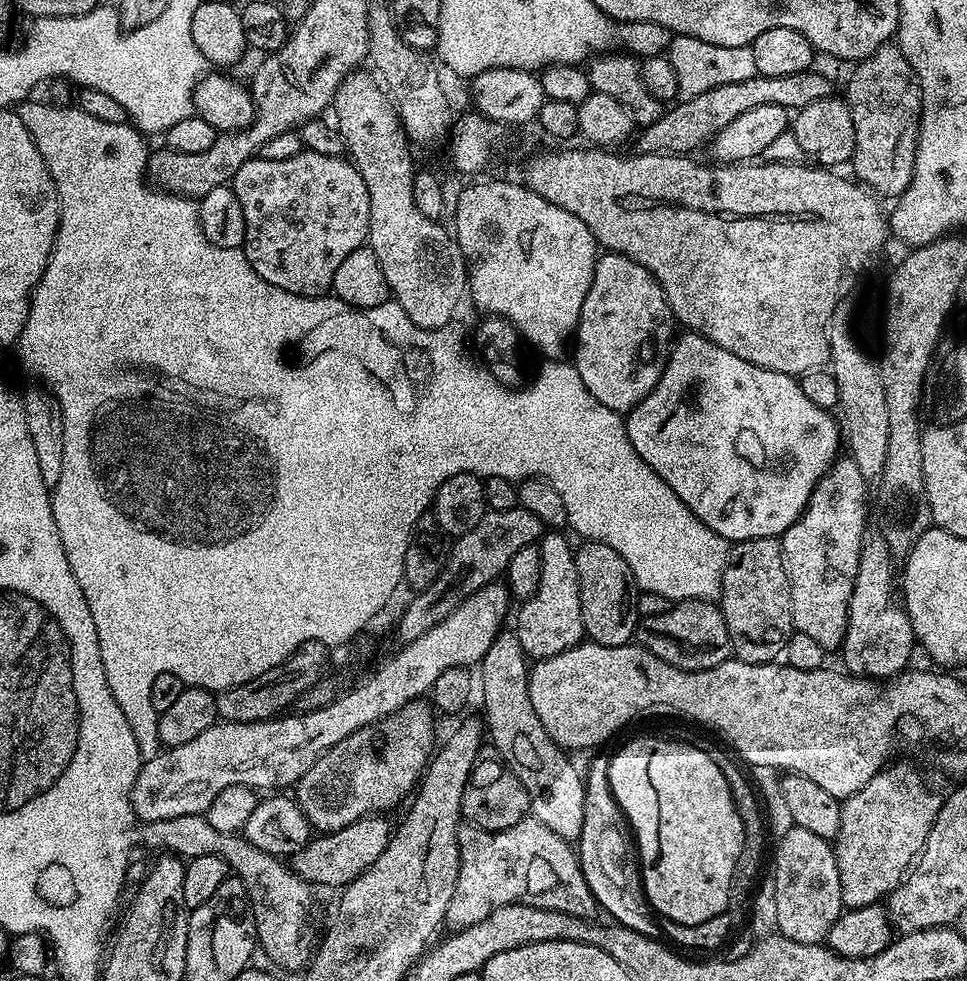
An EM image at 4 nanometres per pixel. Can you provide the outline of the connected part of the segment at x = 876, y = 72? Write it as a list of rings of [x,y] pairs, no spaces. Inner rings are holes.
[[[895,43],[883,44],[855,65],[848,80],[846,103],[854,118],[851,175],[877,197],[899,198],[914,174],[916,139],[920,129],[920,82]]]

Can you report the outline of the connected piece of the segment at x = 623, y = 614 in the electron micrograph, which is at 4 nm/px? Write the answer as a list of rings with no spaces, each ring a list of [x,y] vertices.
[[[584,542],[575,549],[578,586],[584,635],[593,644],[602,646],[622,646],[633,639],[636,632],[636,595],[638,589],[632,578],[630,566],[605,544]]]

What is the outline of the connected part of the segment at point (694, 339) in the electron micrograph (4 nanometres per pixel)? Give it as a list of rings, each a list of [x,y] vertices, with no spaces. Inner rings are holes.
[[[685,331],[684,337],[677,342],[672,348],[672,353],[669,351],[666,356],[666,363],[664,366],[664,372],[660,375],[660,380],[654,386],[654,390],[650,394],[646,394],[646,398],[642,398],[642,402],[638,402],[638,406],[633,408],[631,412],[626,416],[626,427],[628,430],[628,437],[630,442],[634,446],[634,450],[644,459],[646,466],[650,466],[658,474],[658,478],[662,478],[662,482],[666,482],[666,486],[670,486],[670,490],[674,490],[674,494],[678,494],[678,498],[682,498],[682,502],[693,512],[694,515],[699,518],[702,523],[705,524],[710,530],[714,530],[720,535],[723,540],[729,542],[735,542],[738,540],[749,540],[750,538],[762,538],[763,536],[775,536],[777,538],[783,536],[785,530],[791,526],[797,518],[804,512],[804,507],[808,505],[808,499],[810,494],[814,490],[814,486],[818,486],[818,482],[828,472],[829,468],[836,463],[838,459],[838,453],[842,448],[842,428],[836,420],[832,417],[833,413],[829,409],[822,406],[814,406],[814,402],[810,402],[810,398],[806,398],[806,394],[802,394],[802,386],[799,379],[795,376],[787,376],[781,372],[775,372],[774,370],[766,370],[762,366],[754,366],[754,362],[746,362],[746,358],[738,358],[738,354],[730,354],[730,350],[722,350],[722,346],[718,346],[714,342],[710,342],[705,336],[700,336],[696,332]]]

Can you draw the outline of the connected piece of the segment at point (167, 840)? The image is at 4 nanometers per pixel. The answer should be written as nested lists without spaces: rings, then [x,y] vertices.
[[[136,814],[130,816],[130,838],[134,842],[145,844],[148,848],[164,848],[165,853],[175,854],[183,858],[185,861],[193,860],[195,856],[222,856],[225,864],[246,886],[248,891],[248,902],[252,905],[252,915],[256,925],[256,935],[258,944],[264,952],[269,948],[273,949],[267,955],[273,961],[280,964],[298,964],[302,960],[309,959],[308,956],[308,907],[312,904],[312,892],[309,881],[296,874],[291,867],[281,857],[271,856],[269,852],[258,850],[244,839],[243,835],[218,832],[211,826],[203,815],[183,815],[180,818],[162,819],[158,822],[150,823],[148,821],[140,821]]]

